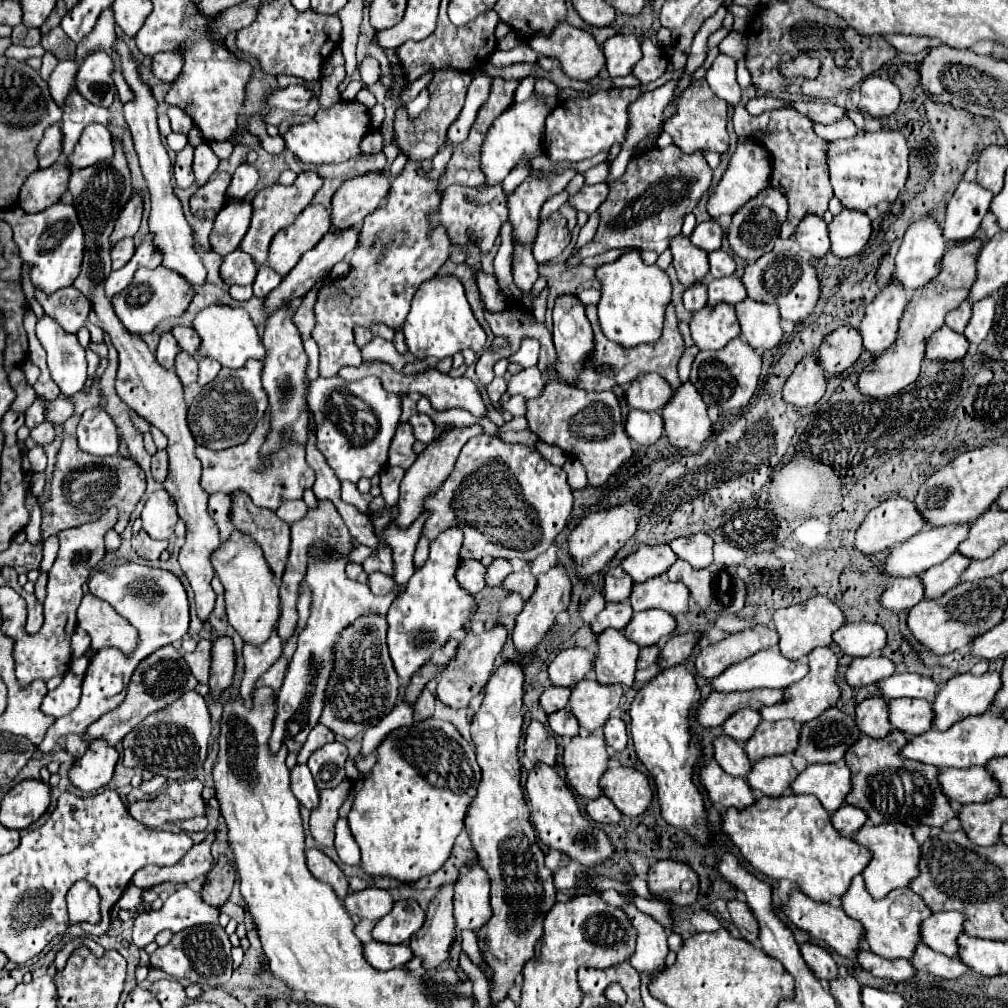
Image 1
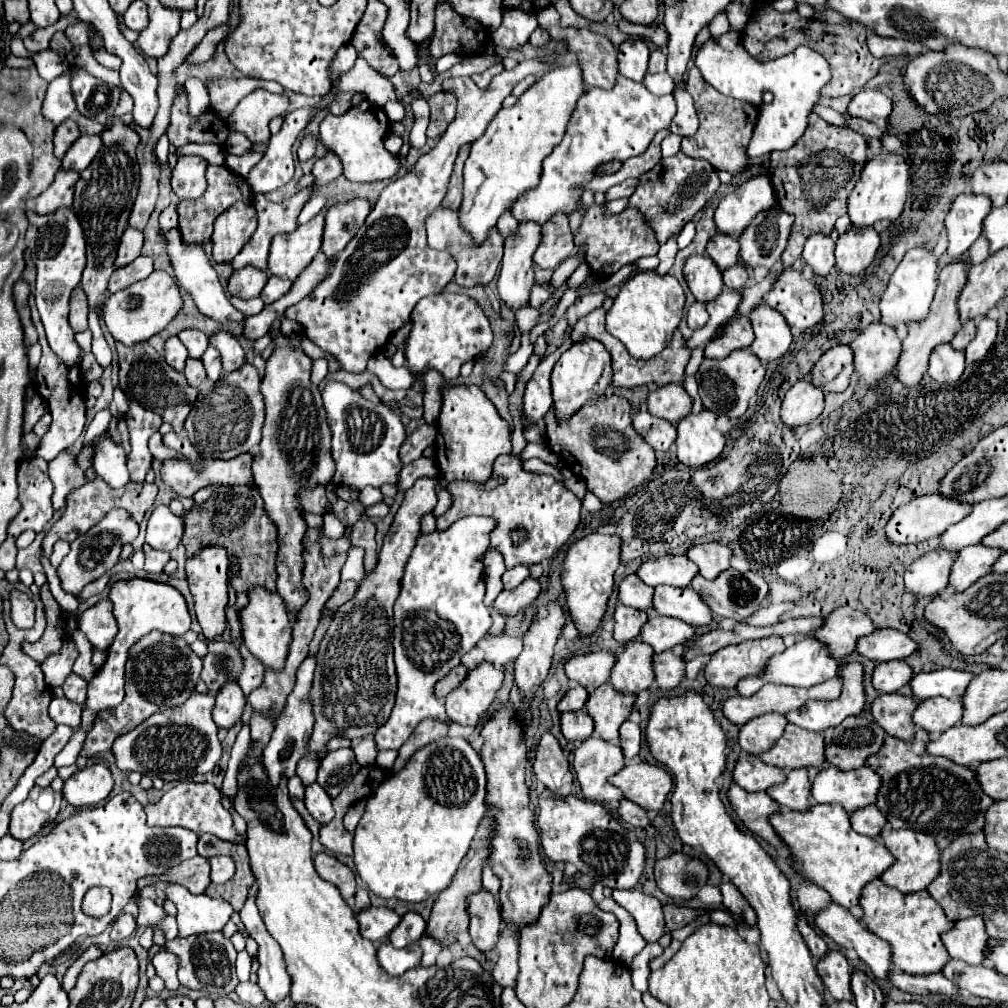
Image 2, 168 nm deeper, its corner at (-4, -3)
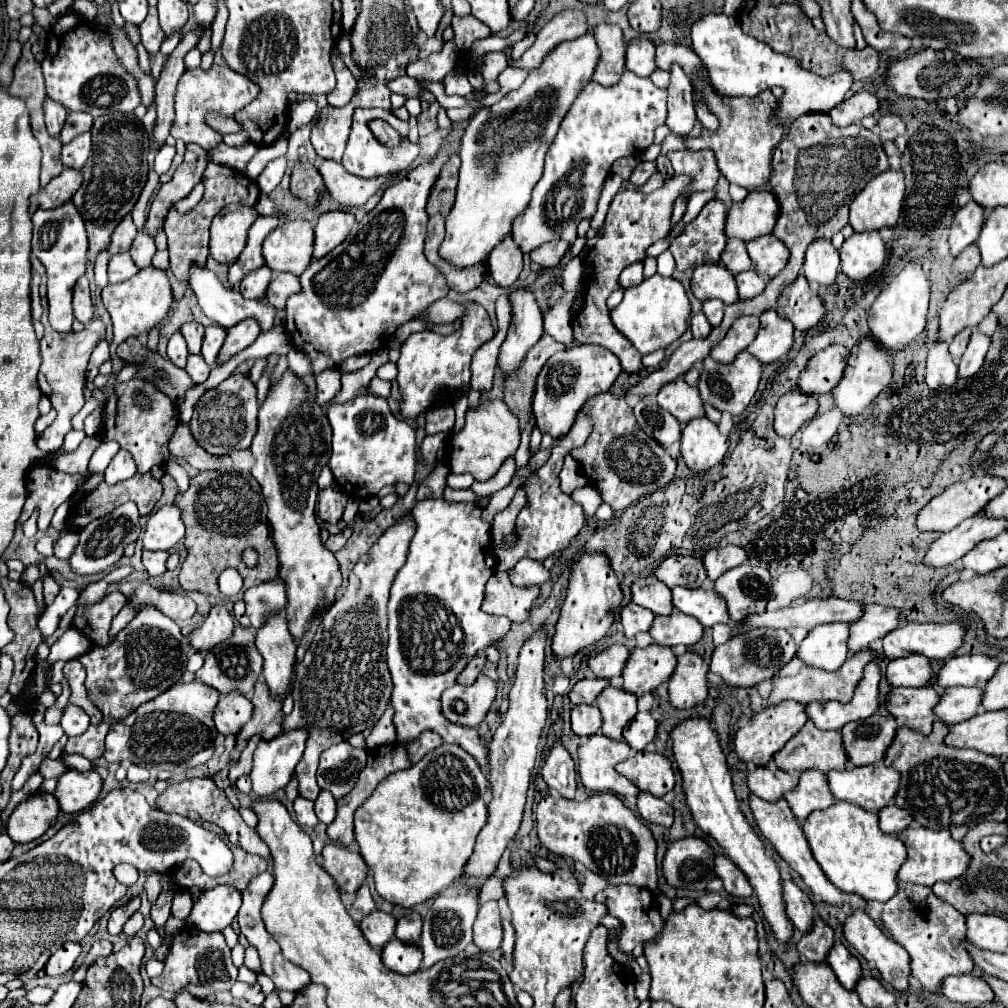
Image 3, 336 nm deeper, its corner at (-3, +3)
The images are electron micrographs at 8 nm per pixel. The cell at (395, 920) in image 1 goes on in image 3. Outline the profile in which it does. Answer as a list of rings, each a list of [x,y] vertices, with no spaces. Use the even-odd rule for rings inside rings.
[[[412,911],[410,915],[398,919],[398,925],[396,925],[396,937],[400,941],[410,941],[410,943],[416,943],[418,937],[420,937],[420,931],[422,931],[422,917]]]

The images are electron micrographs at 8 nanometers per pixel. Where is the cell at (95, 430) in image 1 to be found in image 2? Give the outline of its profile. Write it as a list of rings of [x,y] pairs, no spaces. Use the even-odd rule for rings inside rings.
[[[99,439],[95,451],[95,471],[97,475],[113,489],[125,487],[131,483],[127,471],[127,455],[121,445],[115,445],[111,439]]]

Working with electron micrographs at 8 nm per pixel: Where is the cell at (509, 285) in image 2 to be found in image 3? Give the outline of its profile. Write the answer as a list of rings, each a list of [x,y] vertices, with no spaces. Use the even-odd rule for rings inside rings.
[[[514,287],[510,295],[510,307],[512,307],[512,321],[498,357],[504,375],[518,369],[526,351],[540,339],[544,331],[540,307],[530,289]]]

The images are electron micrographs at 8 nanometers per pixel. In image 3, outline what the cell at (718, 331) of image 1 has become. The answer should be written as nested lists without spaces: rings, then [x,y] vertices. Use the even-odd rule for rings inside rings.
[[[746,315],[734,321],[734,325],[728,329],[726,337],[710,351],[710,357],[714,357],[720,363],[730,363],[740,351],[744,351],[756,337],[760,329],[758,317]]]

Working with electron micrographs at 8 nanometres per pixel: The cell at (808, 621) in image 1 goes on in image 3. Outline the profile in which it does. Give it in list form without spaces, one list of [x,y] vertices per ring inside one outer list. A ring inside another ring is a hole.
[[[866,605],[866,613],[858,621],[850,623],[850,653],[868,649],[870,643],[882,639],[886,633],[898,627],[898,611],[882,605]]]

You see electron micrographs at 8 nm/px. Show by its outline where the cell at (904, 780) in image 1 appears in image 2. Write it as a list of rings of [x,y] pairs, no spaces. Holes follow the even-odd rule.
[[[917,729],[915,739],[911,741],[887,737],[881,751],[867,759],[869,767],[883,777],[877,807],[887,815],[893,829],[913,829],[929,835],[935,833],[935,837],[947,841],[981,831],[985,827],[985,811],[995,803],[995,799],[983,793],[973,769],[957,765],[947,757],[929,755],[929,739],[931,737],[925,729]]]

